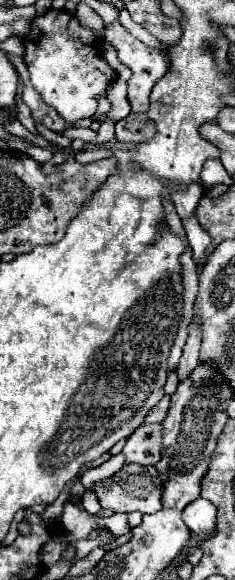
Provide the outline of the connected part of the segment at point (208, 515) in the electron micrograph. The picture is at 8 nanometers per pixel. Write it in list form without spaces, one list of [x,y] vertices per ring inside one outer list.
[[[205,498],[193,500],[183,512],[183,520],[187,528],[201,538],[207,538],[215,532],[215,524],[217,524],[215,516],[217,516],[217,508]]]

